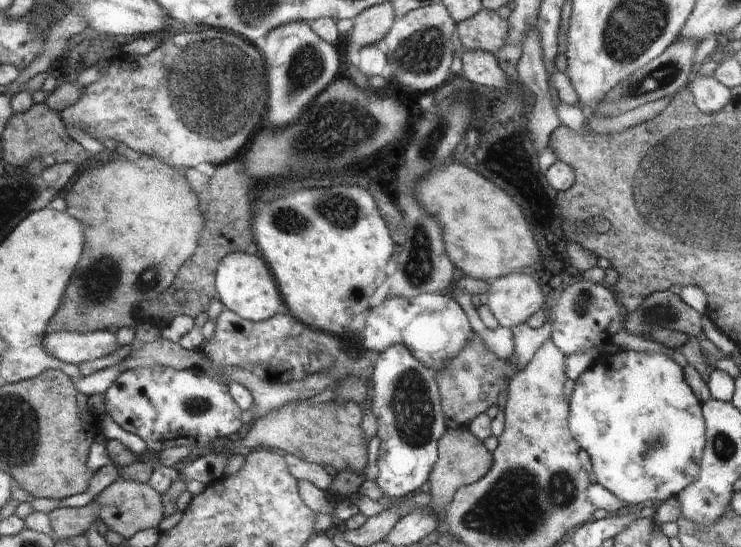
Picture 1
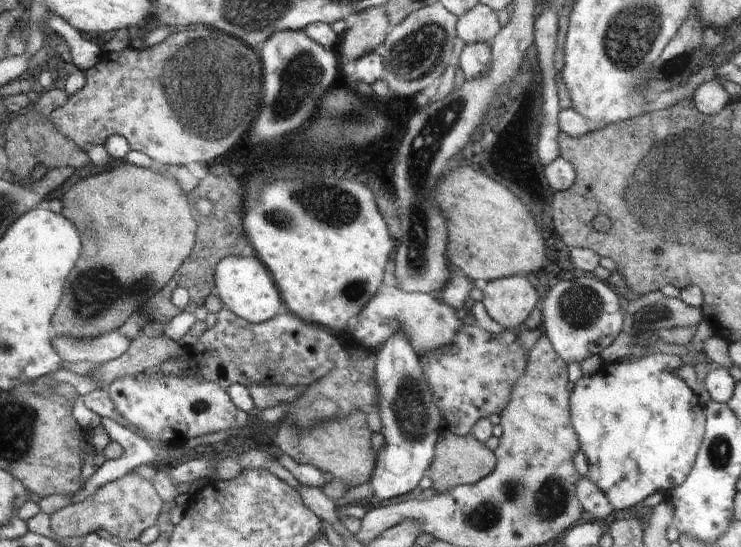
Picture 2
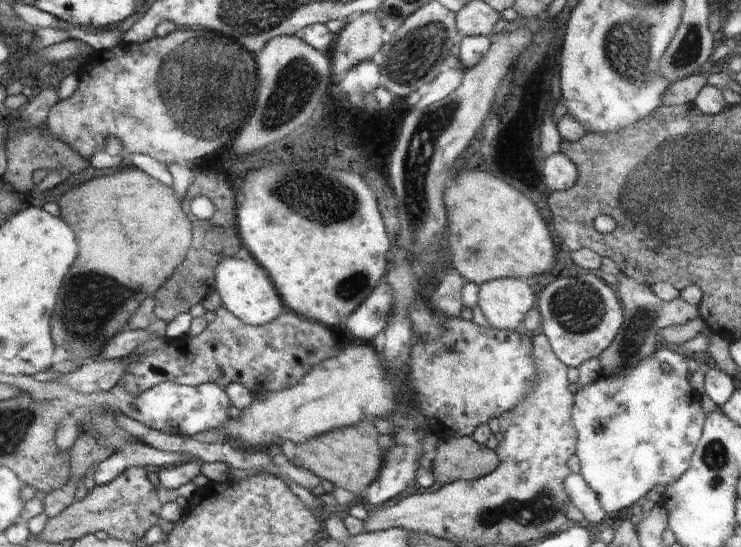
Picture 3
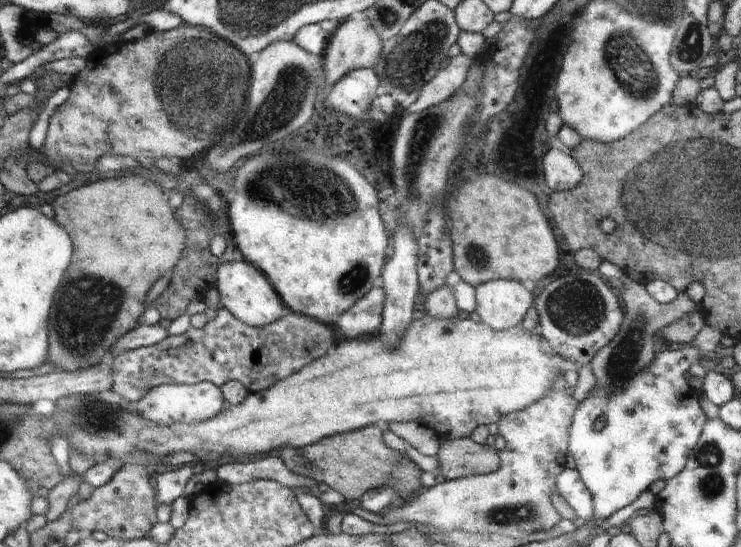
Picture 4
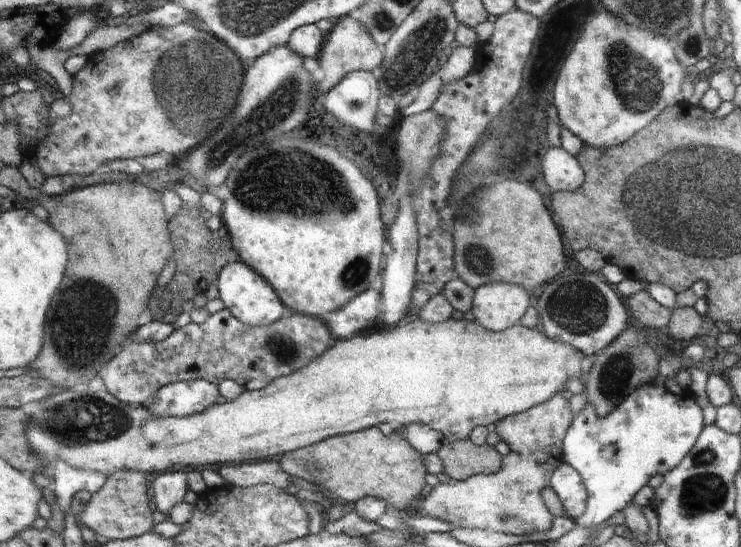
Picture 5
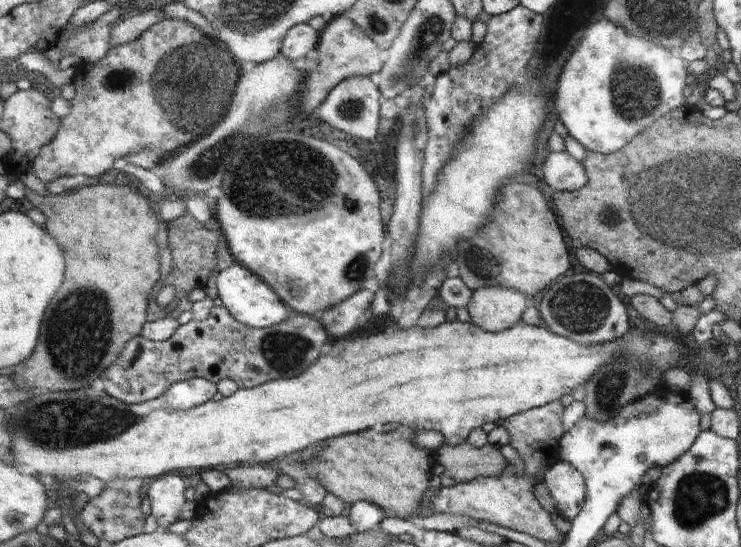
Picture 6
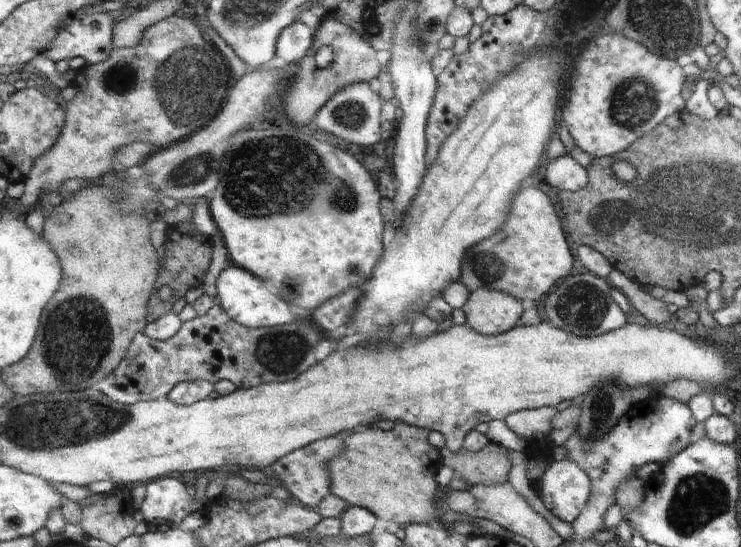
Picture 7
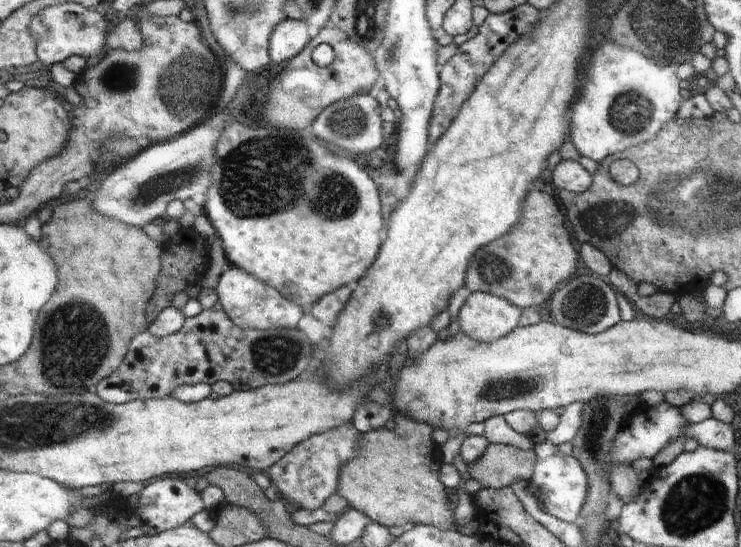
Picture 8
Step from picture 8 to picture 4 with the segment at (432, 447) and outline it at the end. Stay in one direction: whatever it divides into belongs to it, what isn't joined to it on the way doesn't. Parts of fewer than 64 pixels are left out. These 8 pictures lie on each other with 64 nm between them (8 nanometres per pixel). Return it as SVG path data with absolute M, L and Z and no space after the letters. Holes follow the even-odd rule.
M368 425L362 429L324 437L312 445L300 448L280 448L281 458L293 473L303 474L318 484L324 482L347 498L347 506L356 503L364 493L382 489L384 485L394 487L400 498L409 500L412 492L420 486L422 470L404 452L391 449L382 439L383 427Z

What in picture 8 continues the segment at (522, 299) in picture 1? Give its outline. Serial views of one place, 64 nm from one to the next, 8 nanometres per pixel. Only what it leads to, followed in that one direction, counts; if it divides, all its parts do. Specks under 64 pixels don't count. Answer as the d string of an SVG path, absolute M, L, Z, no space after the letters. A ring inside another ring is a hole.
M471 293L458 312L460 331L478 342L500 340L522 320L520 309L508 299L490 293Z

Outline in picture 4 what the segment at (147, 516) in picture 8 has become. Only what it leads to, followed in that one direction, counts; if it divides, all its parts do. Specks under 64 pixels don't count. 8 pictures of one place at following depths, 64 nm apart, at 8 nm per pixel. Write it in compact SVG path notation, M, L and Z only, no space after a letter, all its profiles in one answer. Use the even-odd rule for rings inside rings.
M190 463L165 472L164 468L157 471L158 492L156 494L159 504L172 504L176 498L184 496L184 487L193 475L193 467L193 463Z

